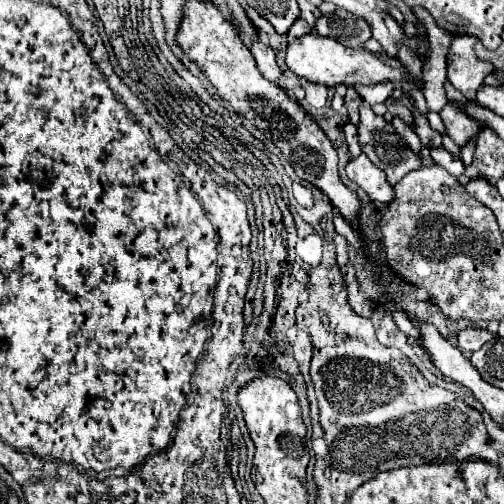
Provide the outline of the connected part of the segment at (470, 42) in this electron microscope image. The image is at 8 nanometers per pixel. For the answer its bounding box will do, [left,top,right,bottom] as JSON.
[448,36,494,100]

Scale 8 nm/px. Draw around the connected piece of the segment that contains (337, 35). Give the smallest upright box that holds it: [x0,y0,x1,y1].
[314,8,372,48]

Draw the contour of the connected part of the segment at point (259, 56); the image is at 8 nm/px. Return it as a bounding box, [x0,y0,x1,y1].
[250,30,280,84]

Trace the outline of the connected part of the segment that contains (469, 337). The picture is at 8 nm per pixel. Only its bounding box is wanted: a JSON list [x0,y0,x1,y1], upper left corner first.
[458,328,496,352]

